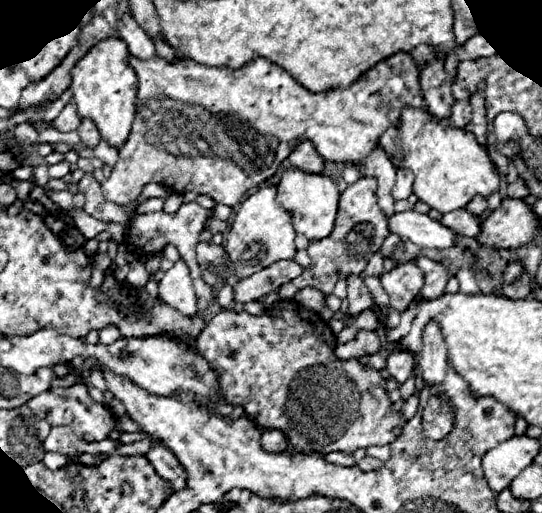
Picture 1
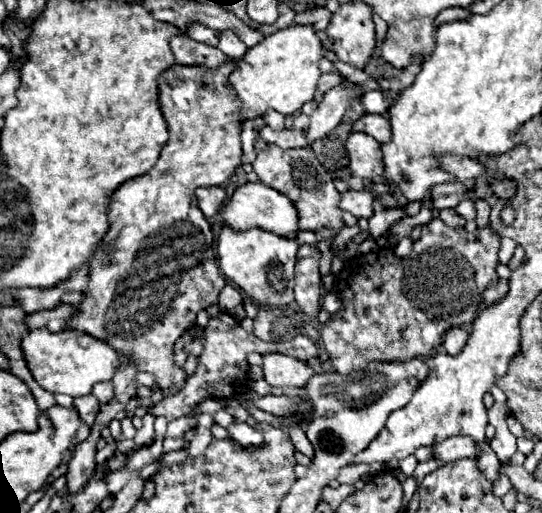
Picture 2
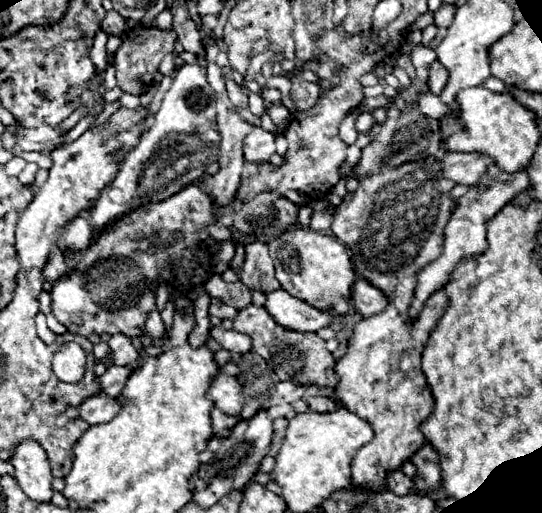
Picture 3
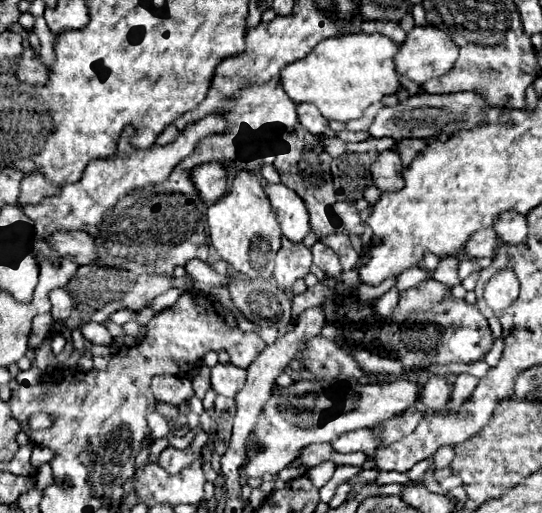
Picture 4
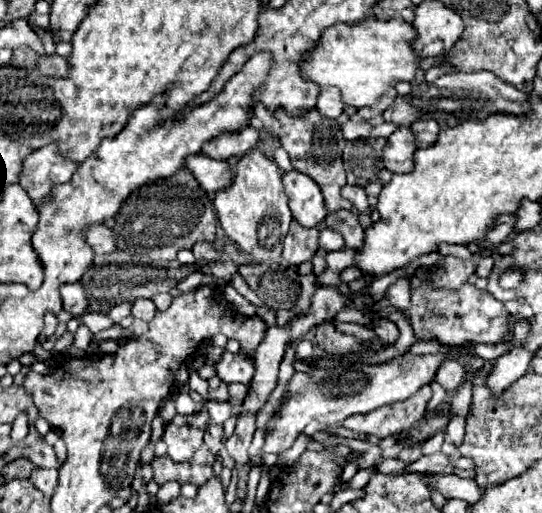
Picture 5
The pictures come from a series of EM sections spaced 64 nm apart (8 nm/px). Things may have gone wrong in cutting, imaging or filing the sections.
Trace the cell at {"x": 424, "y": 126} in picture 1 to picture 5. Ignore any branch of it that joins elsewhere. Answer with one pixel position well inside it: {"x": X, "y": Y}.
{"x": 363, "y": 61}

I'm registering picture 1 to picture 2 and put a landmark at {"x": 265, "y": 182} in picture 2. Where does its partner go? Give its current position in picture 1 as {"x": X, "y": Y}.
{"x": 341, "y": 200}

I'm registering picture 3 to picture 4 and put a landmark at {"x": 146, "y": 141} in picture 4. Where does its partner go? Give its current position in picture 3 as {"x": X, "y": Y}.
{"x": 449, "y": 297}

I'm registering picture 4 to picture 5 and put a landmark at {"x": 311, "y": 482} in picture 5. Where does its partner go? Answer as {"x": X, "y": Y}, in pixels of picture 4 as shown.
{"x": 301, "y": 501}

